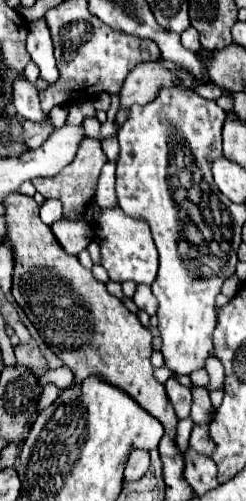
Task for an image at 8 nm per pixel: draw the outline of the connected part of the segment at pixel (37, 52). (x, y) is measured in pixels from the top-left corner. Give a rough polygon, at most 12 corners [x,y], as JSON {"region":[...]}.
{"region":[[45,17],[31,23],[27,51],[49,85],[57,81]]}

